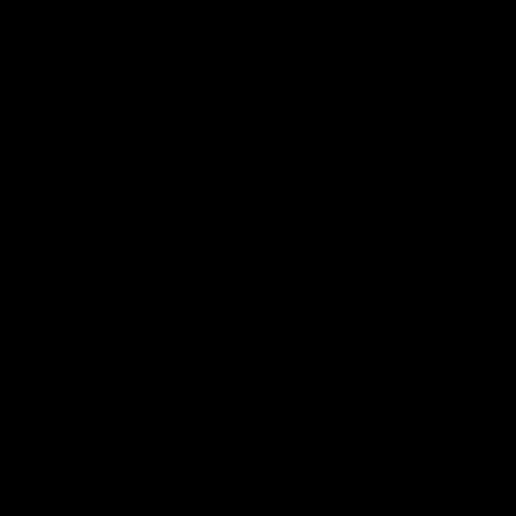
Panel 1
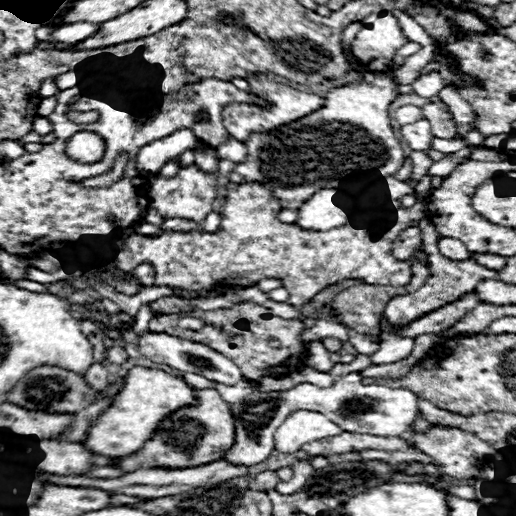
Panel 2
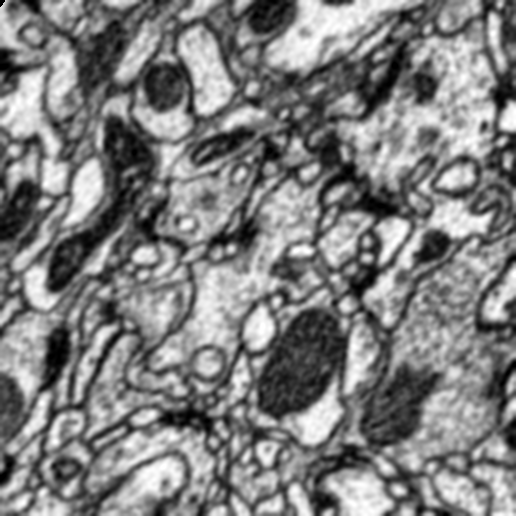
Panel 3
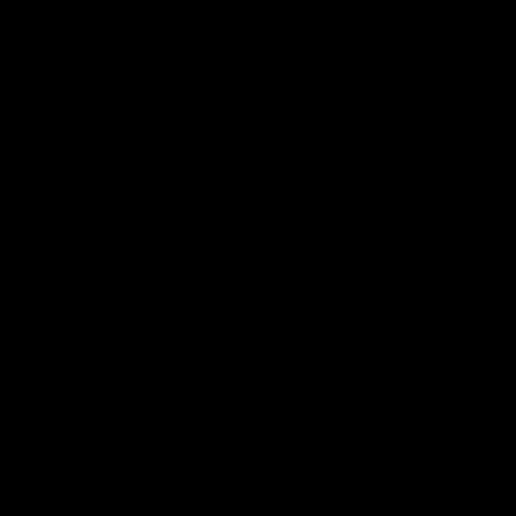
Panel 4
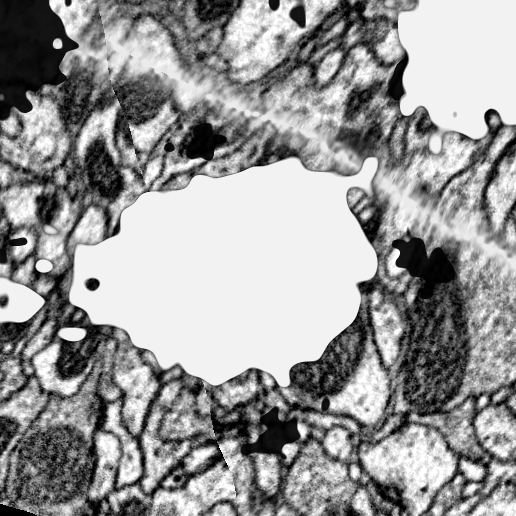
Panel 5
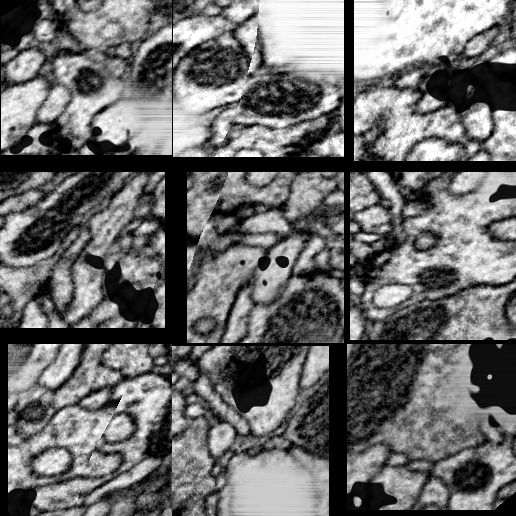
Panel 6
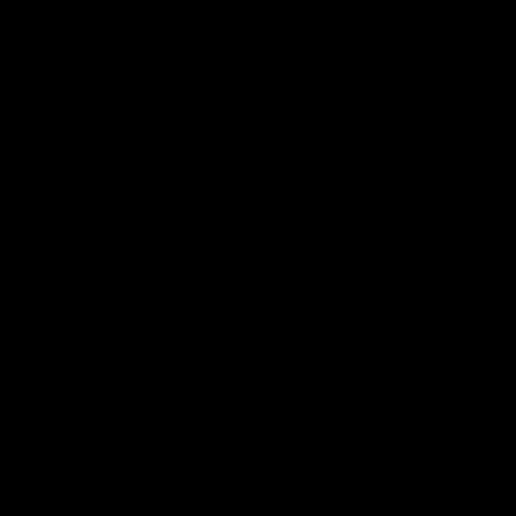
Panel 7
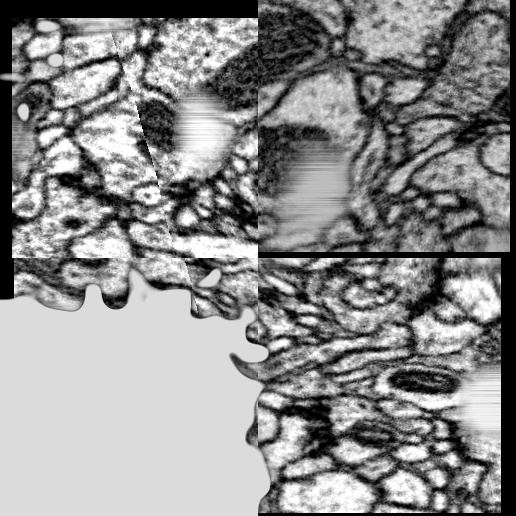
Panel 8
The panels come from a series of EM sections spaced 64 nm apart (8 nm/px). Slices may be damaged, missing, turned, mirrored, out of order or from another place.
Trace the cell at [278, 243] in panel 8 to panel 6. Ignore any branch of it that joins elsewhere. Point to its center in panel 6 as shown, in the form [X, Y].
[236, 329]

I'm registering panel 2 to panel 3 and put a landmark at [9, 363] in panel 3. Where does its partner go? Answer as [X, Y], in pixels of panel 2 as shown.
[484, 385]

